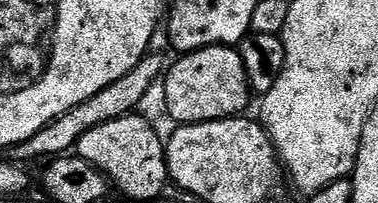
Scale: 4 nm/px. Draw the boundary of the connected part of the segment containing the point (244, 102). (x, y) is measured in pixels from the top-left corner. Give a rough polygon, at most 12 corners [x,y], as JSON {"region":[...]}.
{"region":[[207,46],[162,79],[173,123],[243,115],[239,49]]}

